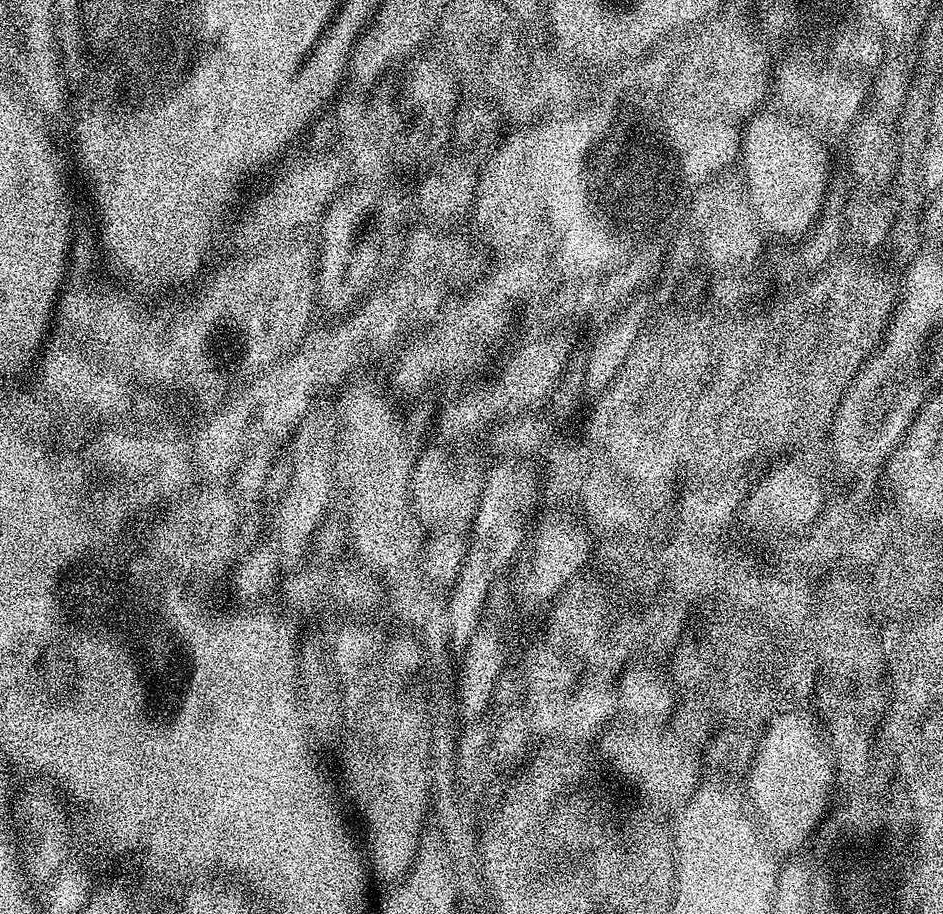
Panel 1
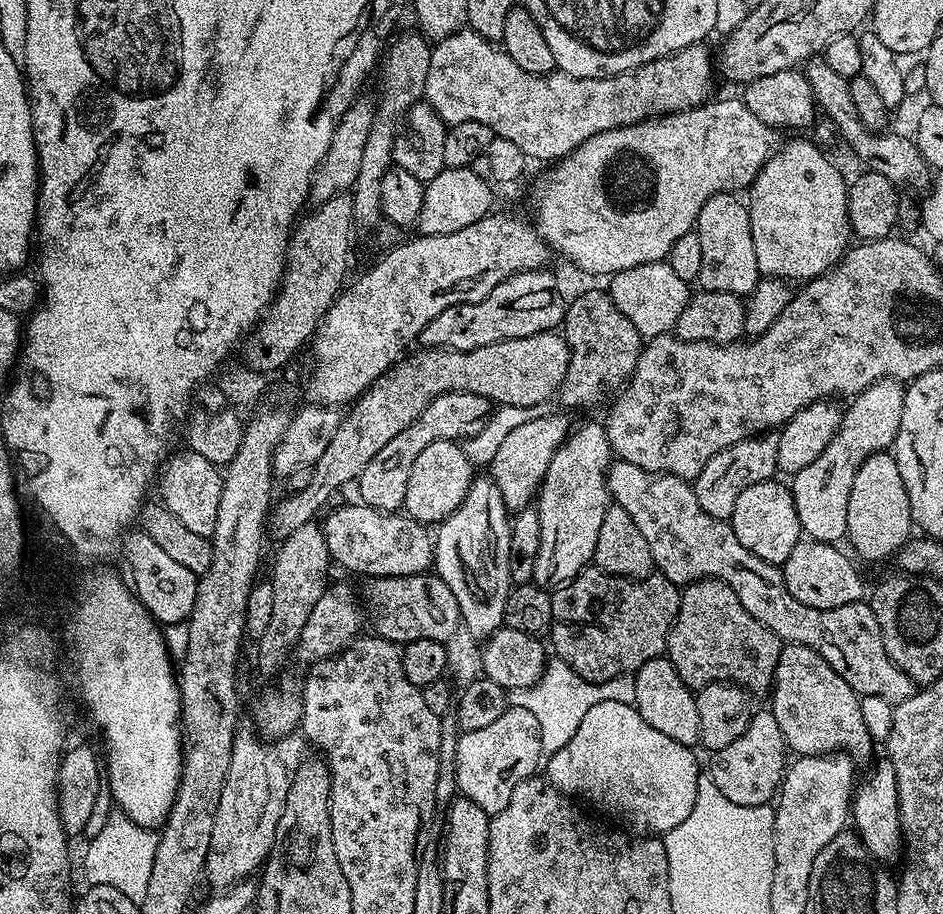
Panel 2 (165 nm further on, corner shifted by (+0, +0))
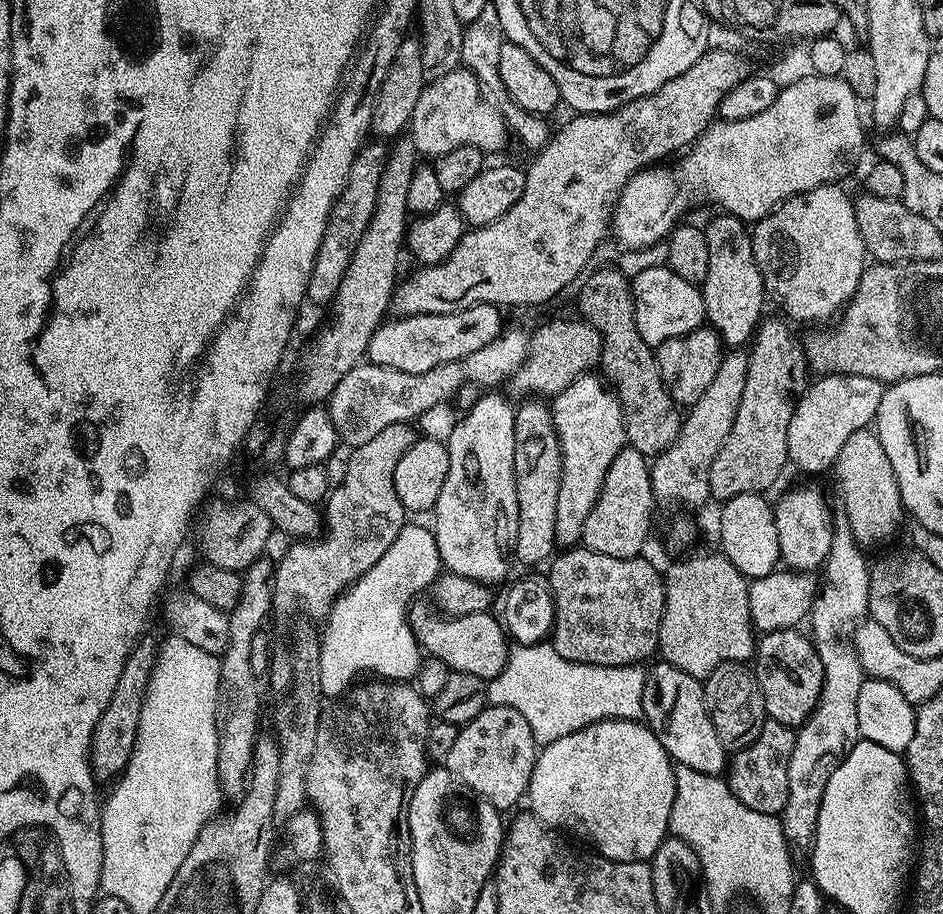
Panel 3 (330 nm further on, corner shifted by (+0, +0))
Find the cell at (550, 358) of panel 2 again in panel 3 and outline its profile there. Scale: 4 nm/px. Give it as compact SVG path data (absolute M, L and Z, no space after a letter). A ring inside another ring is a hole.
M583 318L576 320L552 320L530 336L528 356L524 365L506 381L506 388L513 397L551 398L557 396L570 382L591 373L599 365L602 354L600 331Z

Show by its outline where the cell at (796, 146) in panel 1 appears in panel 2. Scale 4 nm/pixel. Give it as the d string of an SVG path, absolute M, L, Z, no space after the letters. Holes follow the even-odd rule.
M792 140L789 144L781 143L777 147L769 160L762 166L760 173L754 178L752 187L746 196L748 213L750 214L750 230L754 234L754 254L758 258L758 270L761 277L783 280L785 282L797 282L796 280L807 282L824 272L830 271L843 258L844 253L850 247L850 237L852 236L852 227L848 221L848 185L849 181L847 179L844 180L843 174L832 165L831 158L822 149L811 144L810 141Z

